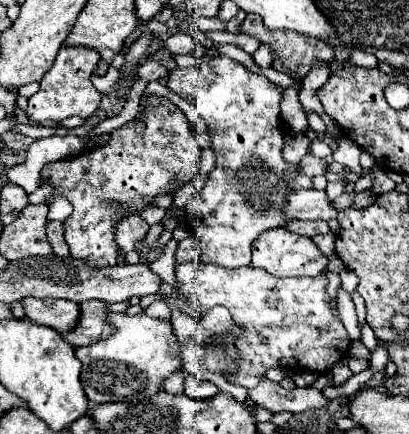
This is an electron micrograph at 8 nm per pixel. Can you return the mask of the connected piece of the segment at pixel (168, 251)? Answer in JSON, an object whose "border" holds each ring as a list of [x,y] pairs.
{"border":[[[171,239],[165,246],[163,253],[159,259],[155,262],[147,262],[147,265],[158,275],[161,279],[170,285],[176,284],[175,279],[175,251],[177,249],[178,242]]]}

